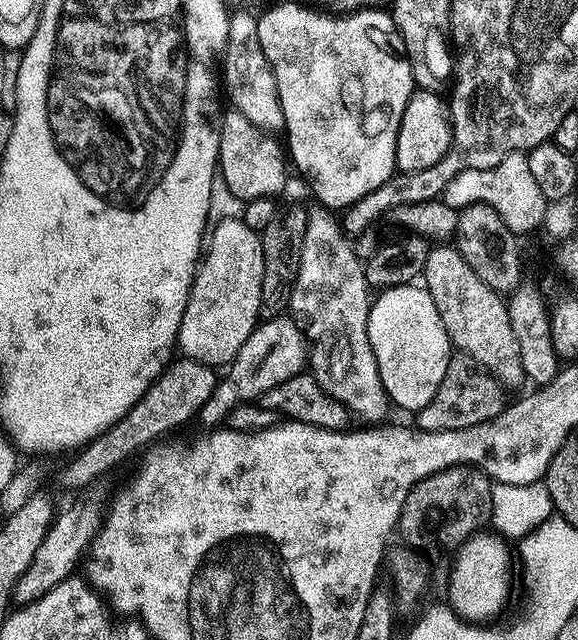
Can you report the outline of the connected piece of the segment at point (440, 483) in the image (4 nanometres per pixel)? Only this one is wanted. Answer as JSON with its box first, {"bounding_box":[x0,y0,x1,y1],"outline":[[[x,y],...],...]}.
{"bounding_box":[399,465,492,551],"outline":[[[451,465],[448,469],[438,471],[419,481],[410,491],[400,512],[399,532],[404,532],[408,537],[416,537],[428,517],[440,516],[440,526],[436,533],[441,543],[451,551],[459,550],[472,534],[481,532],[489,524],[492,486],[490,478],[473,465]]]}

